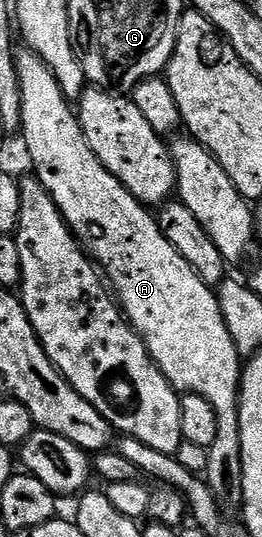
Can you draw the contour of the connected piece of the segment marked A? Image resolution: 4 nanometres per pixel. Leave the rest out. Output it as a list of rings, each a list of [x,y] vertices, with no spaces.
[[[20,51],[16,55],[16,70],[18,71],[18,79],[20,80],[20,90],[22,91],[22,127],[20,128],[20,133],[22,134],[22,138],[24,137],[25,147],[28,148],[28,157],[32,160],[33,170],[31,169],[31,172],[39,178],[41,184],[44,185],[45,191],[51,195],[58,207],[58,211],[62,214],[64,220],[68,222],[69,227],[76,234],[80,244],[84,246],[88,256],[102,270],[103,276],[106,278],[107,284],[116,298],[116,304],[124,310],[124,315],[128,318],[128,322],[131,323],[137,335],[146,343],[146,347],[150,351],[154,363],[162,371],[162,375],[166,375],[166,379],[177,393],[181,395],[193,393],[202,399],[206,399],[210,403],[210,407],[214,407],[214,415],[218,415],[218,436],[215,437],[212,448],[208,450],[206,480],[209,488],[213,491],[213,495],[216,496],[217,503],[221,507],[239,510],[244,503],[244,488],[242,487],[242,431],[240,430],[242,358],[240,352],[234,347],[234,339],[230,339],[230,331],[226,331],[226,319],[222,319],[219,296],[214,292],[213,286],[207,285],[192,270],[190,263],[186,263],[186,259],[182,259],[182,255],[178,255],[178,251],[170,243],[170,239],[166,239],[166,235],[162,235],[159,220],[153,214],[151,217],[148,214],[151,212],[134,195],[130,195],[130,191],[126,191],[124,184],[118,179],[114,179],[114,175],[110,175],[110,171],[106,171],[106,167],[98,159],[98,155],[94,155],[90,143],[86,143],[86,135],[80,126],[80,119],[73,102],[68,101],[66,95],[62,95],[62,87],[58,87],[58,79],[54,79],[54,73],[50,71],[50,67],[46,67],[46,63],[42,63],[42,59],[37,53]]]

